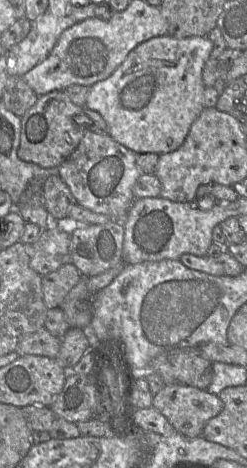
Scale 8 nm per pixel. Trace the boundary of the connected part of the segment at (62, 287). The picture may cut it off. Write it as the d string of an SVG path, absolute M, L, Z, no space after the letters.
M70 261L59 269L42 276L43 299L48 309L60 307L69 291L82 279L77 267Z

